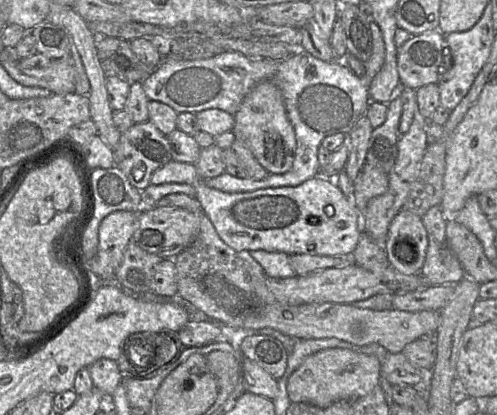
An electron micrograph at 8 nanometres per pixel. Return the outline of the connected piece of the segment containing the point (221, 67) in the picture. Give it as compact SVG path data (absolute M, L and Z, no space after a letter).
M377 23L370 24L370 29L372 54L364 63L365 73L361 77L356 76L343 62L325 62L306 51L284 60L251 60L238 52L223 52L208 59L162 62L156 71L142 82L142 86L151 101L162 102L177 113L197 114L207 109L220 109L234 115L257 84L268 80L274 82L282 93L296 136L296 155L291 169L281 175L269 174L263 180L236 178L223 173L204 181L207 186L227 193L294 187L320 175L318 149L323 139L335 134L348 134L356 122L366 115L371 102L370 84L385 59L382 32Z

